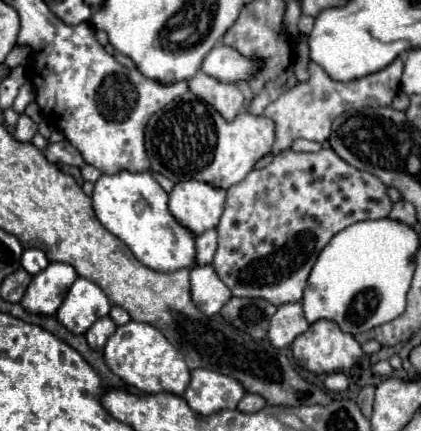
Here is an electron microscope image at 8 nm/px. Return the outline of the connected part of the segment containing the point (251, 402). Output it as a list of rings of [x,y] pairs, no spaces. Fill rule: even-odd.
[[[246,393],[242,397],[242,401],[238,403],[238,411],[244,411],[244,413],[256,413],[260,409],[266,407],[266,401],[262,395],[256,395],[256,393]]]

